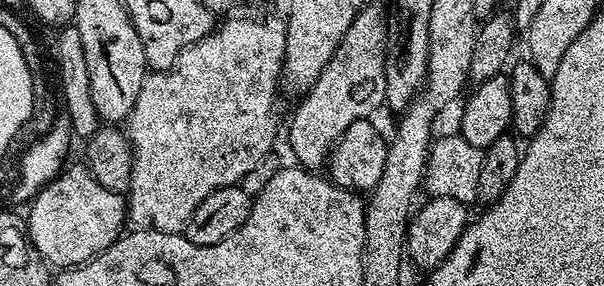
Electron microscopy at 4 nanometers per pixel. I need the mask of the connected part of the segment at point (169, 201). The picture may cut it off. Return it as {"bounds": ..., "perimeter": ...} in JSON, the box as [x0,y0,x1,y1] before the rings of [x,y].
{"bounds":[125,17,287,232],"perimeter":[[[235,17],[224,18],[204,39],[186,47],[179,55],[178,63],[171,70],[148,74],[147,79],[141,85],[137,105],[133,105],[131,110],[131,118],[126,120],[125,127],[129,132],[131,155],[133,156],[131,185],[125,192],[127,217],[140,231],[182,232],[187,226],[189,217],[193,217],[193,209],[197,209],[197,205],[201,205],[201,201],[205,201],[209,193],[213,193],[219,187],[233,187],[242,184],[245,173],[249,173],[249,169],[253,169],[253,165],[257,165],[261,157],[272,154],[274,147],[271,146],[275,143],[275,94],[280,94],[281,91],[287,28],[282,22],[270,23],[267,19],[231,18]]]}

